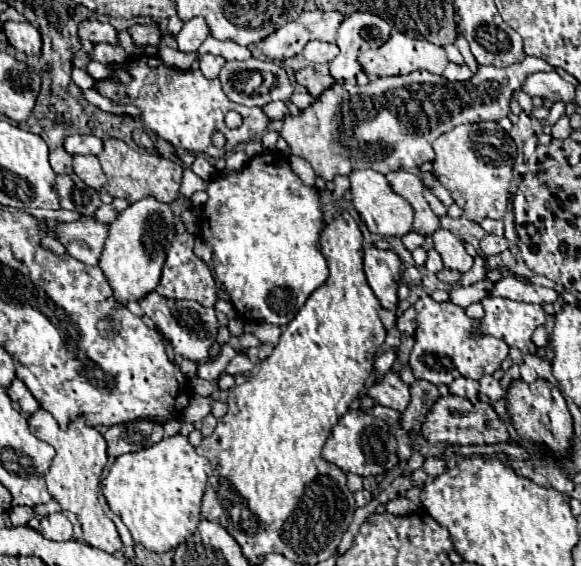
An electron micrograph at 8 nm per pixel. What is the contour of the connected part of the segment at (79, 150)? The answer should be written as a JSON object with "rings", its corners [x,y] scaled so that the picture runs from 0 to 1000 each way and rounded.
{"rings":[[[117,240],[110,247],[110,261],[124,276],[151,276],[162,272],[169,276],[176,269],[176,247],[165,240]]]}

